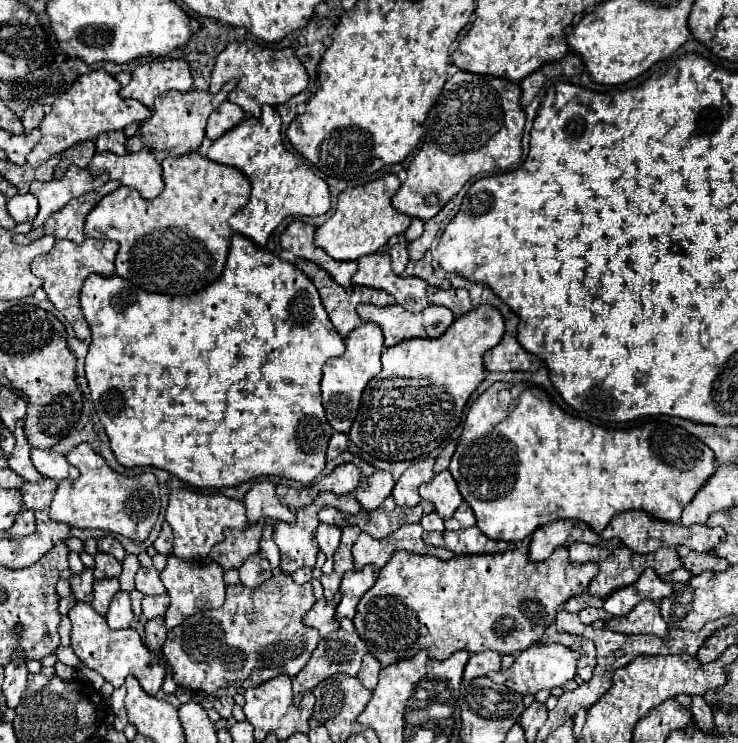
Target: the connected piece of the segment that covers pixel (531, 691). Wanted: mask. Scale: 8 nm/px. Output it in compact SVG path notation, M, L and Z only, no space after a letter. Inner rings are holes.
M534 643L528 649L524 649L516 661L510 665L510 669L502 669L498 673L490 673L494 683L502 683L516 693L522 695L536 695L540 689L554 689L562 687L566 681L576 677L576 661L578 661L578 651L558 645L558 643Z

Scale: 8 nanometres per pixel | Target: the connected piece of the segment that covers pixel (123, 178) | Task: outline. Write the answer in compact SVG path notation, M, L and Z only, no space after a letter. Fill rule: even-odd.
M150 149L122 155L122 173L118 173L118 181L122 185L134 187L146 199L158 197L164 189L162 167Z

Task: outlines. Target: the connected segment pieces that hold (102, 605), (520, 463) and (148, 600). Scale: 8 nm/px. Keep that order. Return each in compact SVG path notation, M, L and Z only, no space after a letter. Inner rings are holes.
M116 577L112 579L102 579L102 581L94 581L94 599L92 599L92 607L98 615L106 615L108 605L112 601L112 597L116 595L116 591L120 589L120 581Z
M496 381L470 405L450 471L486 537L522 541L540 525L556 519L580 519L602 533L622 511L648 511L658 519L676 523L684 505L714 473L714 453L698 437L666 421L646 421L634 429L604 429L566 413L540 387Z
M156 595L156 597L144 597L142 599L142 613L152 619L152 617L158 617L158 615L164 615L166 609L170 605L170 599L168 595Z

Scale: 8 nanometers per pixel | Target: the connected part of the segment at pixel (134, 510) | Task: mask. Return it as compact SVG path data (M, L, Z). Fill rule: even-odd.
M80 443L68 455L68 461L74 463L80 471L76 481L64 479L60 481L56 495L50 503L50 519L58 523L66 523L70 527L80 529L104 529L112 531L136 541L144 541L160 513L160 495L158 495L158 479L154 473L144 471L134 477L124 477L112 471L106 461L92 451L88 443Z

